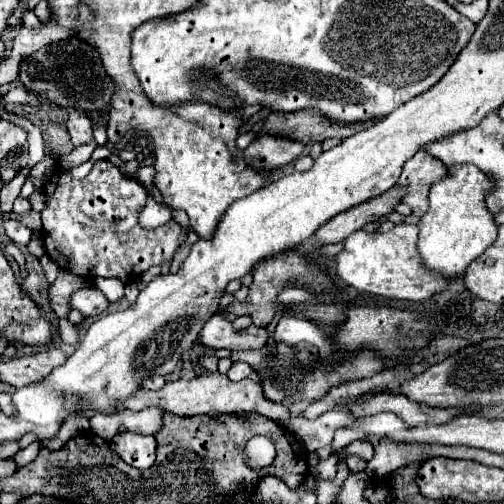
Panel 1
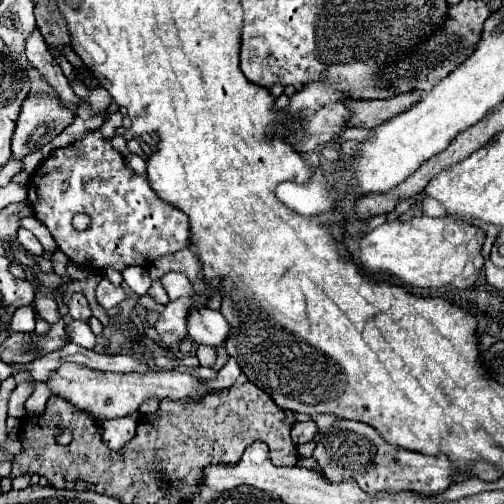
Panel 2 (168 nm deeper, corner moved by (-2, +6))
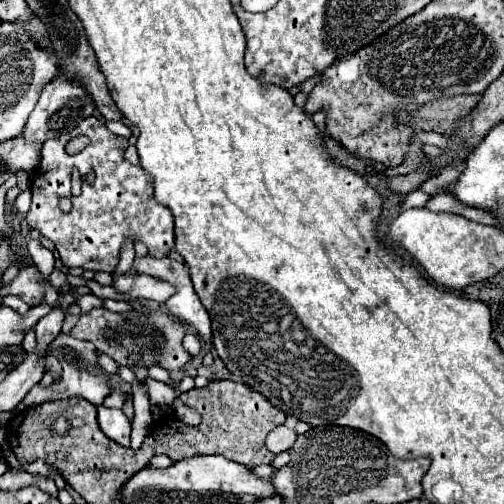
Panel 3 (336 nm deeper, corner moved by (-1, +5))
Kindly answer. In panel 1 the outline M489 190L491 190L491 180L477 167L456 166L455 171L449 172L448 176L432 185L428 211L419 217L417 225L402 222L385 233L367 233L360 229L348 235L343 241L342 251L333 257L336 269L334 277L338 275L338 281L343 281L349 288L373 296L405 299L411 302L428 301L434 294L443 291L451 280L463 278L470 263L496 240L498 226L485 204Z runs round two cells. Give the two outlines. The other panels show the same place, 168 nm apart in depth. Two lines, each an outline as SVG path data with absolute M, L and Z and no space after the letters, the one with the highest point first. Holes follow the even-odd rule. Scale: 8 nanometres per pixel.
M460 165L455 167L455 171L448 173L440 182L434 183L429 193L429 208L424 215L419 217L417 222L417 251L421 257L421 262L429 271L437 274L449 281L463 278L470 263L478 258L485 249L496 240L498 226L494 222L494 216L490 213L485 204L488 191L491 190L491 180L482 174L477 167L472 165Z
M406 222L396 224L385 233L367 233L363 229L354 231L343 241L342 251L333 257L334 277L338 275L338 281L343 281L349 288L373 296L411 302L428 301L434 294L443 291L450 281L422 265L417 251L418 232L416 224Z

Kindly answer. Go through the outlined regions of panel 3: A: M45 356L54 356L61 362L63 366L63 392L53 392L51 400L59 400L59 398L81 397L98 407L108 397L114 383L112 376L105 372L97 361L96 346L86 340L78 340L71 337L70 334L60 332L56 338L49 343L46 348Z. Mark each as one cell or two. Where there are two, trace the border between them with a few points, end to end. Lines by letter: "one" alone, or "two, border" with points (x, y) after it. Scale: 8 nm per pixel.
A: one

